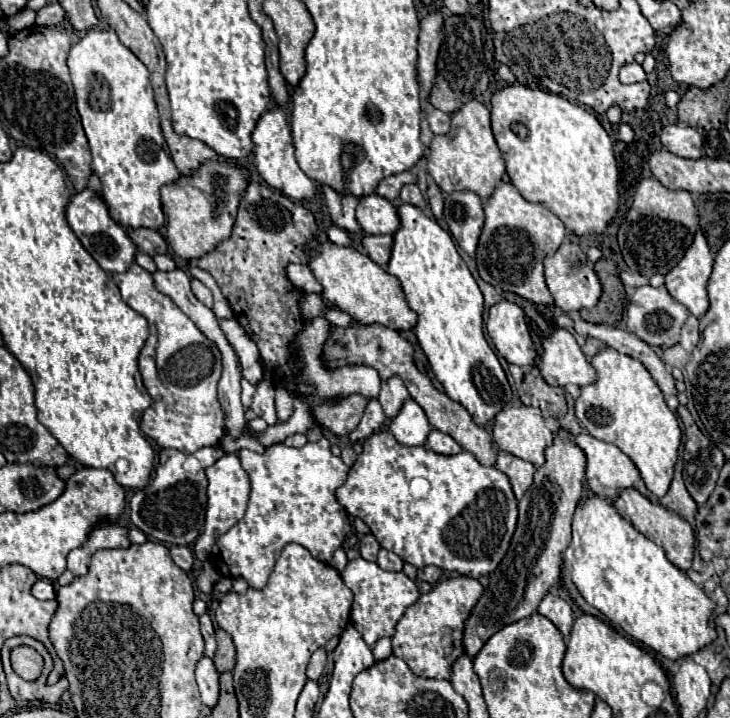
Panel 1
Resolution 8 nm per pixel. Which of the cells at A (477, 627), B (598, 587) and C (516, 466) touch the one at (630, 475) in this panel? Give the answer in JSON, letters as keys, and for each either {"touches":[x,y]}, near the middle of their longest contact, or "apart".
{"A":{"touches":[584,457]},"B":{"touches":[601,497]},"C":"apart"}

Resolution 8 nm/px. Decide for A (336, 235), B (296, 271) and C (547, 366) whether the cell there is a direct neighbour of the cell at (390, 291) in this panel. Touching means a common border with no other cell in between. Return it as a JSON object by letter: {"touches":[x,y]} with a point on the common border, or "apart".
{"A":{"touches":[336,244]},"B":{"touches":[316,277]},"C":"apart"}

